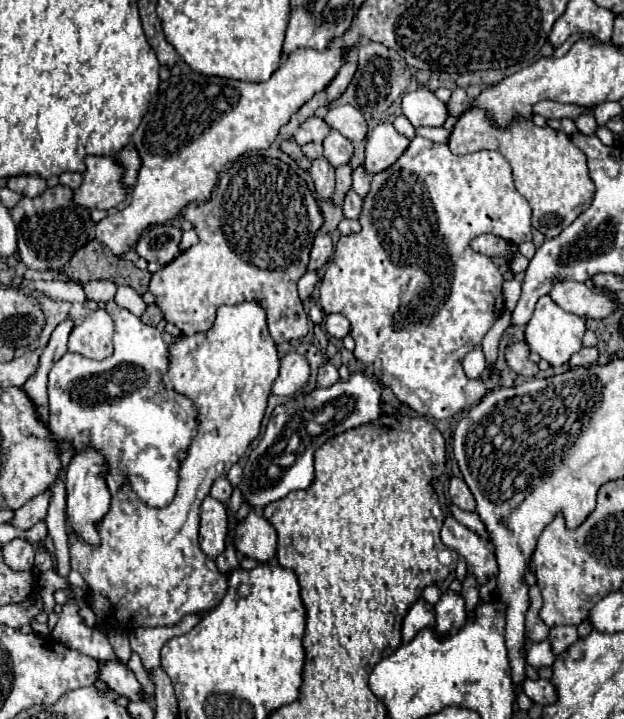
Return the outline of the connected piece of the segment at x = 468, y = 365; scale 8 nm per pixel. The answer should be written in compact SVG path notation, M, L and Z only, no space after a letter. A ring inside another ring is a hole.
M468 354L468 356L464 356L464 360L462 360L462 368L464 368L464 372L466 372L466 376L470 378L470 380L478 380L480 376L482 376L482 372L484 372L484 368L486 368L486 360L484 358L476 358L476 354Z

